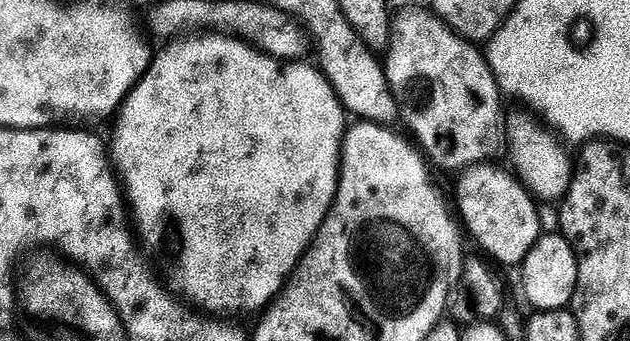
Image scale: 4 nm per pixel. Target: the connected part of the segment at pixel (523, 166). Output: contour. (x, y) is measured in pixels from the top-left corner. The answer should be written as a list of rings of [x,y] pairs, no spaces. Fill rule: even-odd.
[[[521,110],[508,117],[506,123],[509,150],[513,152],[516,175],[536,199],[562,199],[569,191],[572,182],[576,154],[586,145],[585,140],[569,136],[551,120],[543,118],[531,110]],[[574,156],[574,160],[573,160]]]

